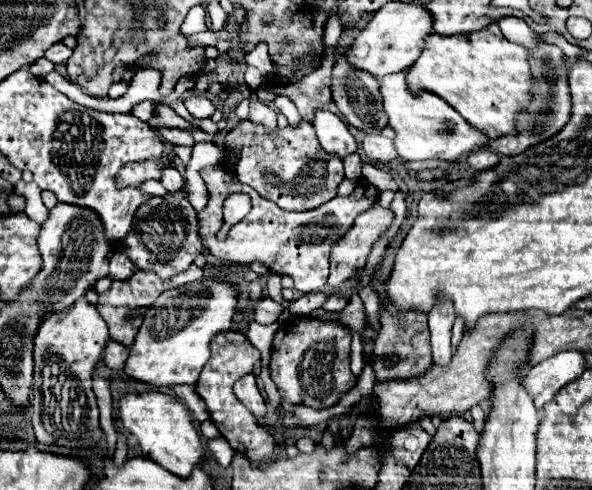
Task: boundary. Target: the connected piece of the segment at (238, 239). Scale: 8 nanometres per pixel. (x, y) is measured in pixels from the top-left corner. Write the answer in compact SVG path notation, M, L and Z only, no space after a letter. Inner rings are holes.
M227 164L207 166L199 174L205 180L207 190L211 194L209 204L201 212L197 212L199 234L201 234L203 244L209 248L209 252L223 262L239 262L239 264L263 262L277 274L289 274L295 280L295 288L303 294L319 292L327 284L331 248L351 230L351 224L355 222L355 218L361 212L369 210L379 198L379 190L373 184L369 184L365 178L361 178L349 196L335 196L333 200L321 204L315 210L287 212L279 208L277 204L259 196L251 186L241 184L235 172L231 170L231 166ZM235 192L249 194L253 208L239 224L231 226L227 238L219 242L215 240L215 234L219 232L223 224L223 212L221 212L223 200Z

